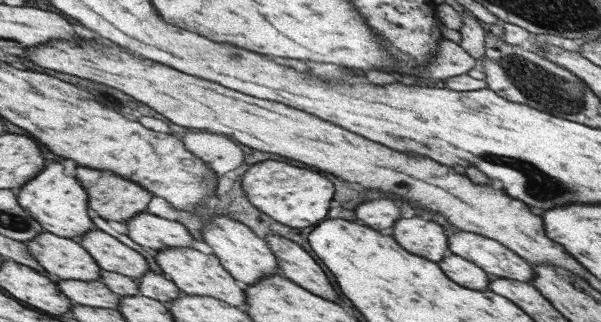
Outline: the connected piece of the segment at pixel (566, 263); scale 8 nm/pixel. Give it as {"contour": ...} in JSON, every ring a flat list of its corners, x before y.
{"contour":[[73,40,45,44,43,48,29,48,29,58,43,68,117,88,157,110,173,124,225,134,245,146,249,144,259,152,279,154,335,174,347,182,363,184,363,188,377,188,381,192,407,198,421,208,438,212,459,231,472,232,500,242,532,265,555,265,583,276,583,266,571,254,567,254,561,244,545,236,542,216,535,215,524,202,511,198,504,189,494,190,490,185,473,184,468,176,457,174,453,168,437,164,427,156,409,156,403,152,395,152,383,144,375,144,363,136,347,132,337,124,331,124,297,108,289,108,273,100,245,96,241,92,195,78,166,64,143,60,141,56,135,58,109,40,79,42,79,46]]}

